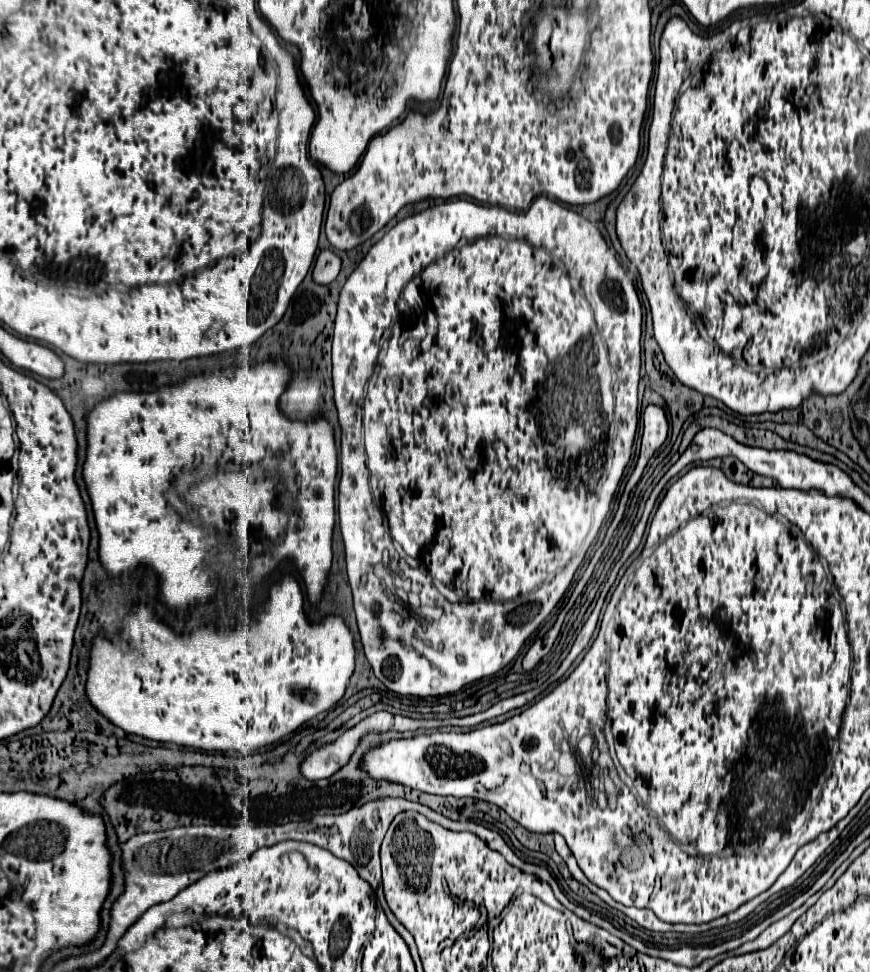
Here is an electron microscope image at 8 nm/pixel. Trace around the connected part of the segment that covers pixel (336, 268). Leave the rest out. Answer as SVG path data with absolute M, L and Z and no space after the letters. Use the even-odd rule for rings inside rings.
M330 250L320 252L314 264L314 270L312 270L314 282L330 284L338 276L338 272L340 272L340 258Z

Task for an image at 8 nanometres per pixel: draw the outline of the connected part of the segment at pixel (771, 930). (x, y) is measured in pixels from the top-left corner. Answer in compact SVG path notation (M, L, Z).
M804 904L804 906L800 906L798 910L794 910L794 912L790 912L788 916L784 916L782 920L778 920L774 926L768 926L754 942L748 942L746 946L748 946L748 950L746 952L754 952L754 950L764 950L764 948L768 948L768 946L772 946L778 938L782 938L790 928L792 928L792 924L810 908L812 904Z

